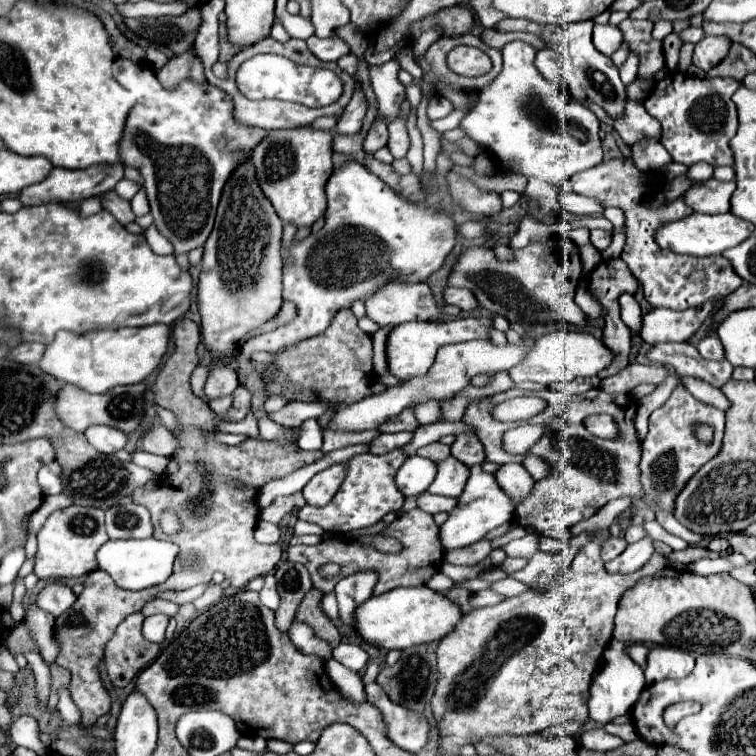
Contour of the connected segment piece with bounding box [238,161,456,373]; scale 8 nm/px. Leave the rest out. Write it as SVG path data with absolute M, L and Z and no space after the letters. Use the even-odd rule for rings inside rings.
M348 161L342 167L336 167L326 181L326 195L328 195L328 209L324 217L324 227L320 233L306 237L304 241L294 241L290 247L290 257L294 263L284 267L284 299L294 301L298 309L298 317L278 327L270 333L262 333L250 339L238 357L238 371L252 373L252 353L254 351L280 351L284 347L296 345L304 339L320 335L332 321L334 311L342 307L350 307L356 299L366 299L368 293L376 291L384 283L390 281L408 281L420 283L426 281L446 259L456 243L456 225L446 213L436 213L426 205L414 205L404 197L398 197L394 189L386 187L376 175L372 175L364 165L356 161Z

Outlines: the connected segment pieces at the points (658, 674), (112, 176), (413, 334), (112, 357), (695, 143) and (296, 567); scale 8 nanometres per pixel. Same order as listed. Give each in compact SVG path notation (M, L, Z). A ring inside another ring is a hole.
M656 645L648 653L648 661L644 669L646 685L662 681L662 679L686 677L692 669L694 669L694 657L690 653Z
M114 163L114 165L90 165L88 169L52 169L52 173L36 185L26 187L20 193L20 201L28 205L42 205L42 203L32 203L32 201L50 201L50 203L62 203L62 201L84 201L94 195L102 195L106 191L112 191L114 185L124 177L124 163Z
M468 317L468 319L450 319L450 321L410 321L402 323L392 329L386 343L388 353L388 367L390 371L400 379L412 379L418 375L426 375L430 365L436 359L436 351L450 343L470 341L478 337L488 337L488 327L492 325L492 319L486 317Z
M156 323L148 327L120 327L120 329L100 329L90 333L72 333L72 331L58 331L54 343L46 347L46 353L38 365L46 369L52 377L58 377L62 383L74 383L80 389L86 389L90 393L104 393L106 389L118 387L118 385L132 385L144 381L162 361L164 353L168 351L168 339L170 339L170 325Z
M672 73L654 85L654 91L646 97L646 111L662 125L662 145L672 155L676 163L686 167L708 161L716 167L734 165L734 153L730 149L730 139L738 129L736 105L732 101L734 91L742 83L732 77L712 77L700 79L684 73Z
M284 561L276 569L276 579L282 597L282 605L276 611L276 627L282 633L286 633L288 627L292 625L298 605L302 603L304 595L312 589L312 583L306 567L302 563L292 563L292 561Z

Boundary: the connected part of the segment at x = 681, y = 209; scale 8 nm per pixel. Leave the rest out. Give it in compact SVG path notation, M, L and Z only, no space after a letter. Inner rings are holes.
M612 157L604 163L596 165L594 169L582 171L574 175L572 189L580 195L598 199L602 207L618 207L624 211L626 223L626 243L620 253L620 259L628 265L632 275L642 285L644 297L652 307L668 307L668 305L682 305L682 307L668 307L668 309L688 309L694 305L702 305L702 301L708 301L716 295L730 295L734 289L738 289L744 281L734 273L730 267L730 261L726 257L686 257L676 255L672 251L666 251L658 247L654 241L654 233L670 223L678 221L682 217L692 215L694 211L686 205L684 197L678 197L670 203L664 203L660 207L648 207L646 201L652 191L656 191L662 185L662 177L658 173L644 173L640 171L632 157Z

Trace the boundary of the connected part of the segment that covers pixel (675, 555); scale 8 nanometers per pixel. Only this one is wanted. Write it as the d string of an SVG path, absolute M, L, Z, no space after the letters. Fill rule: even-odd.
M690 546L682 551L672 551L667 555L664 555L669 561L679 563L691 563L699 558L717 559L720 557L720 553L716 551L710 551L701 547Z

